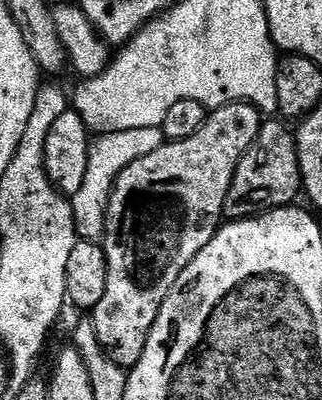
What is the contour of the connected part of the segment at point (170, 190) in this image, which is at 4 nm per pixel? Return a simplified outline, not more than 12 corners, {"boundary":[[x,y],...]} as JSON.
{"boundary":[[216,106],[119,175],[105,353],[139,363],[175,279],[211,243],[263,115]]}

